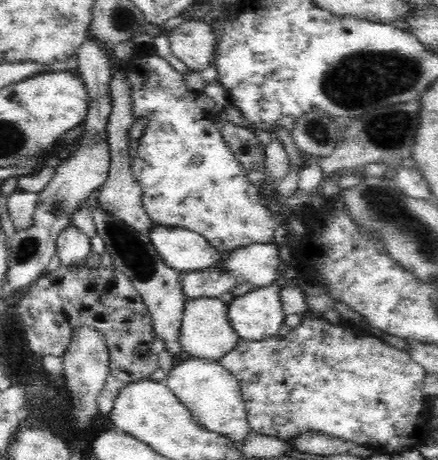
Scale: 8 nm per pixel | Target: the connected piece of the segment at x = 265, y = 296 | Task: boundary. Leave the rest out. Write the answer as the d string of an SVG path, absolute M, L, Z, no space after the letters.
M276 281L242 296L235 296L227 307L227 316L236 335L260 341L276 336L286 314L281 302L282 283Z

